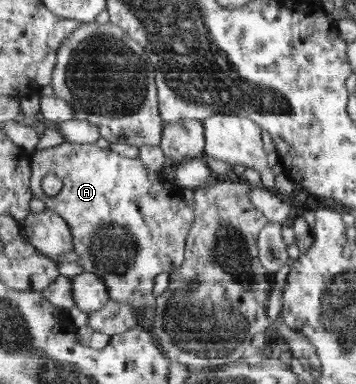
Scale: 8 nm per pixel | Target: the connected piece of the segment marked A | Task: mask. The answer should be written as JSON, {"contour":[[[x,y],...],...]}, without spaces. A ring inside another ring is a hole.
{"contour":[[[63,142],[59,145],[56,144],[56,146],[53,146],[50,149],[34,153],[32,163],[32,189],[34,190],[34,195],[45,203],[46,208],[58,213],[71,227],[71,232],[73,233],[75,241],[75,251],[79,255],[77,263],[83,267],[83,271],[95,273],[95,275],[102,277],[103,280],[106,281],[107,286],[109,286],[111,298],[113,300],[129,303],[129,305],[133,305],[135,309],[139,309],[141,313],[145,313],[145,318],[141,318],[141,326],[153,333],[153,319],[157,317],[158,305],[157,297],[154,295],[156,277],[162,273],[171,274],[183,265],[183,262],[186,260],[187,239],[190,236],[190,232],[195,221],[194,209],[191,209],[191,207],[189,207],[185,202],[183,190],[176,187],[175,183],[170,183],[170,181],[165,179],[159,173],[153,173],[147,170],[145,165],[138,158],[129,159],[129,157],[123,157],[123,155],[119,155],[119,153],[111,151],[108,147],[105,149],[99,149],[95,144],[75,144],[68,142]],[[49,173],[55,174],[55,176],[59,177],[64,183],[59,193],[53,196],[45,195],[43,189],[41,189],[43,177],[45,177],[45,175],[49,175]]]}

